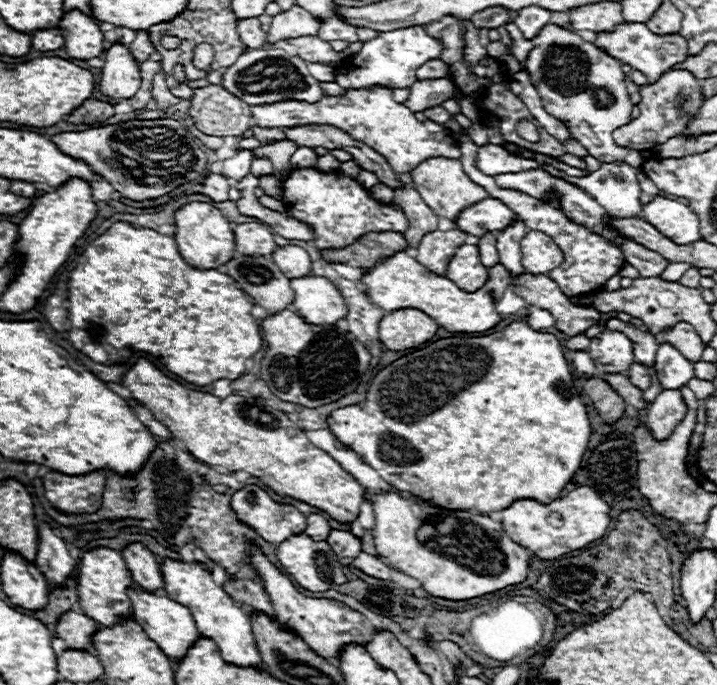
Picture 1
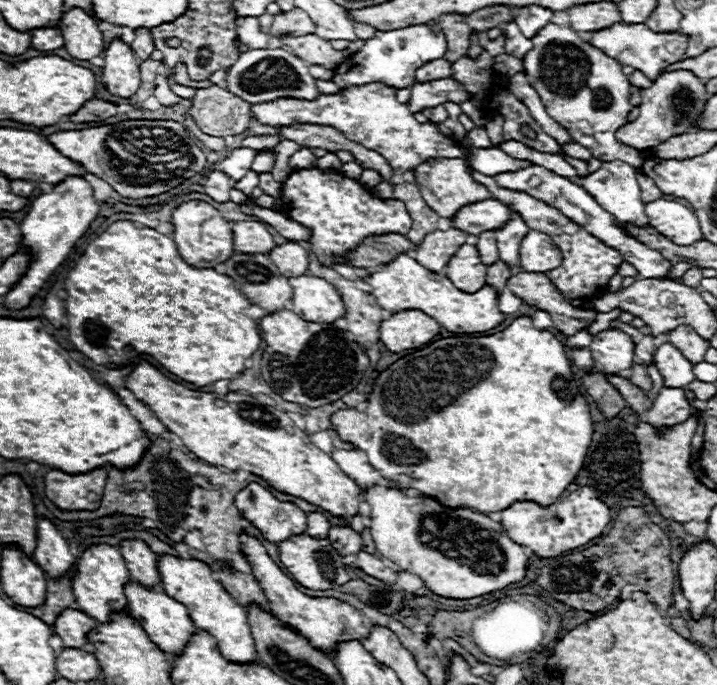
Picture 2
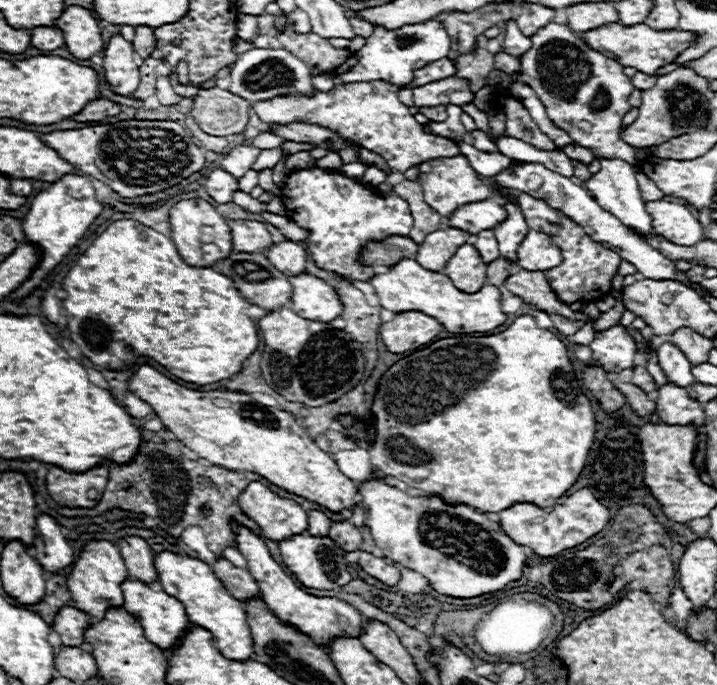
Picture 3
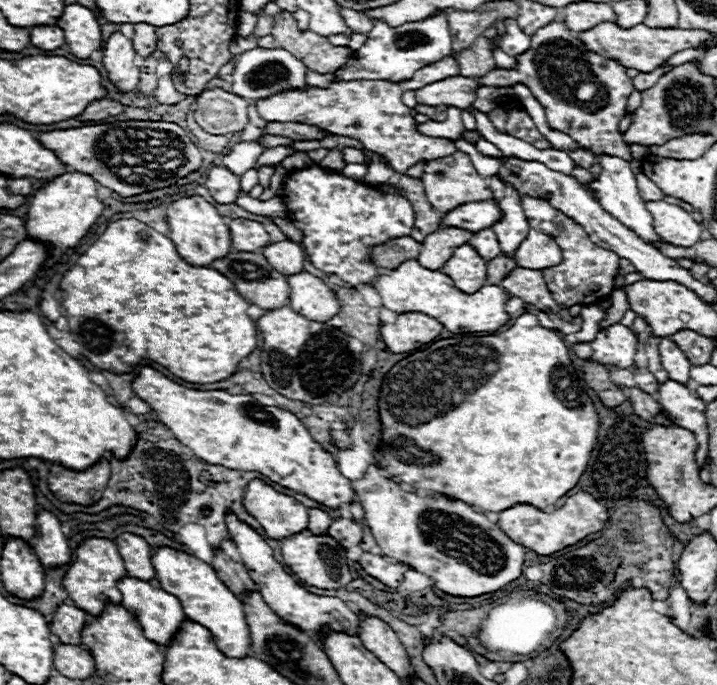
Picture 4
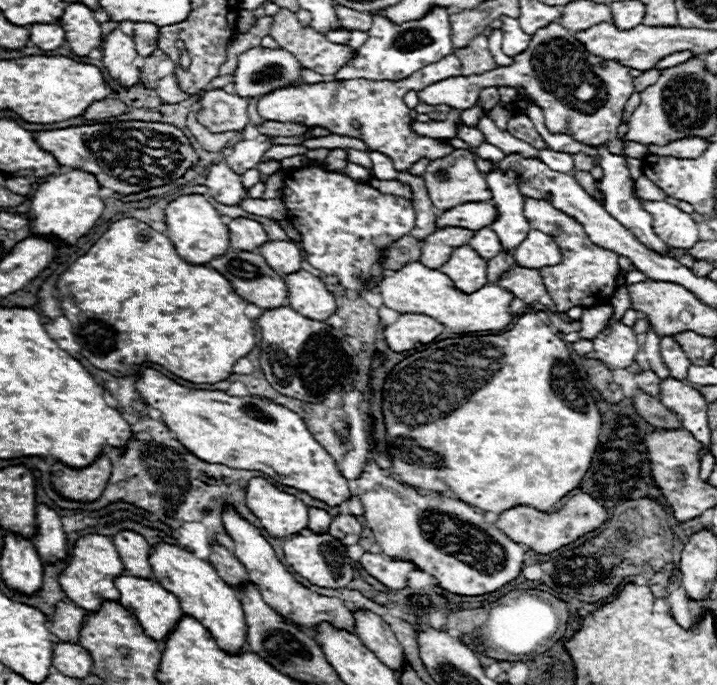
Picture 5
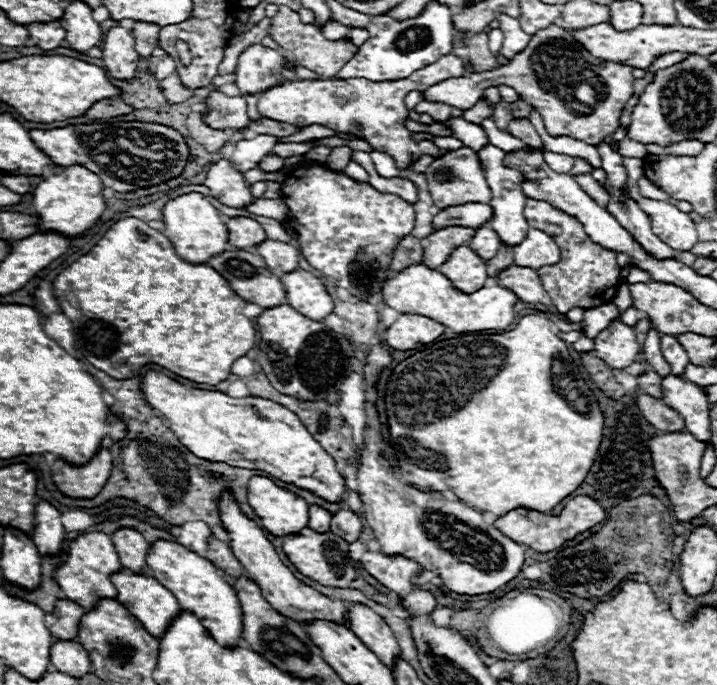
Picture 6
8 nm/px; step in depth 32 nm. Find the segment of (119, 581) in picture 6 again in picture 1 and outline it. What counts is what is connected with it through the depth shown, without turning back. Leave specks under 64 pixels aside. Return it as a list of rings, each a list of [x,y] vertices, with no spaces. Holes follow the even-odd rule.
[[[140,586],[128,588],[128,598],[132,602],[136,622],[150,636],[150,640],[154,640],[162,648],[162,652],[166,652],[166,656],[170,656],[170,660],[180,660],[186,654],[186,648],[190,648],[190,644],[198,638],[198,630],[196,630],[190,610],[186,606],[170,600],[164,594],[146,592]]]

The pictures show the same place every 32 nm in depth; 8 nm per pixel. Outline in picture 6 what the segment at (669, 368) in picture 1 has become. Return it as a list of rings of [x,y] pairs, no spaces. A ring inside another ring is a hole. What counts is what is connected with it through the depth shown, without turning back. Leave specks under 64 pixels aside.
[[[662,334],[660,344],[662,344],[662,354],[664,354],[666,362],[672,366],[672,372],[678,372],[682,376],[684,366],[688,364],[688,356],[686,356],[686,350],[682,348],[682,344],[678,342],[678,338],[672,334]]]

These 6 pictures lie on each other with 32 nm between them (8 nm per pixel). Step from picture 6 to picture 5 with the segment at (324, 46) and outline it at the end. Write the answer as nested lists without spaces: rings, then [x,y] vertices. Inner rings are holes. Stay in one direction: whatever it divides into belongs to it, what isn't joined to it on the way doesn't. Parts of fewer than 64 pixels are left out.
[[[280,8],[280,12],[274,16],[272,28],[270,28],[270,36],[278,42],[280,48],[288,50],[304,68],[314,70],[322,76],[334,76],[338,72],[338,68],[342,68],[342,64],[346,64],[350,60],[350,56],[354,56],[354,48],[348,44],[334,44],[328,42],[320,32],[316,32],[314,28],[306,28],[300,24],[296,12],[288,10],[288,8]]]

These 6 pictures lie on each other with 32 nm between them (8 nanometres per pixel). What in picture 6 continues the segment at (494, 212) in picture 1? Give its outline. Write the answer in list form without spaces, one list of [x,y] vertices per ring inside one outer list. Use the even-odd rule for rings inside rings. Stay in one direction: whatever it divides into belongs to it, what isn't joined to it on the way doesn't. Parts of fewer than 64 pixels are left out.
[[[462,204],[462,206],[450,206],[434,214],[432,228],[446,228],[450,224],[470,224],[472,228],[478,228],[490,220],[492,208],[490,204]]]

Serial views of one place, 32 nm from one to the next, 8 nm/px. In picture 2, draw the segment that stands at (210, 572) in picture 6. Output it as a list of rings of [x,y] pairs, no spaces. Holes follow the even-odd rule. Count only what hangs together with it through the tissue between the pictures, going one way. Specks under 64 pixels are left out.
[[[162,554],[158,560],[158,572],[162,578],[162,588],[168,596],[174,596],[180,604],[186,604],[188,614],[196,628],[210,632],[216,638],[218,650],[226,660],[234,660],[238,664],[256,662],[256,650],[252,632],[248,626],[246,610],[224,590],[220,582],[212,578],[212,568],[200,560],[186,560],[170,554]]]

